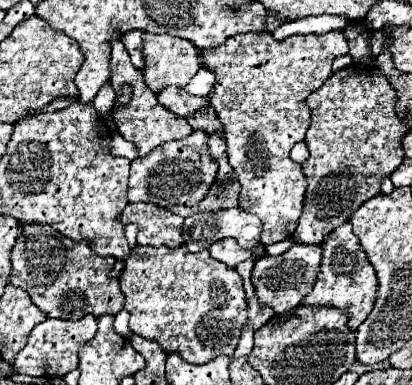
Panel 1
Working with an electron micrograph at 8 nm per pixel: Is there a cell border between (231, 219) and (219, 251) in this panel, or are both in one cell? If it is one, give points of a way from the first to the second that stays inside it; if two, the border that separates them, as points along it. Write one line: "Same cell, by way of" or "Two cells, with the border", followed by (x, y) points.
Two cells, with the border (208, 249), (218, 240), (227, 237), (235, 238), (237, 243), (243, 247), (254, 247), (261, 243)

